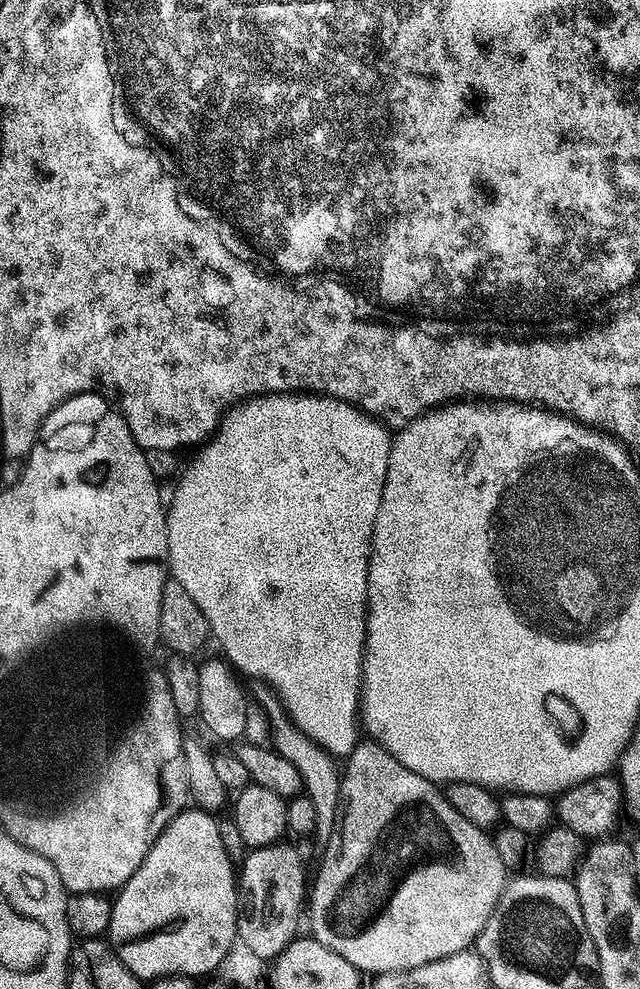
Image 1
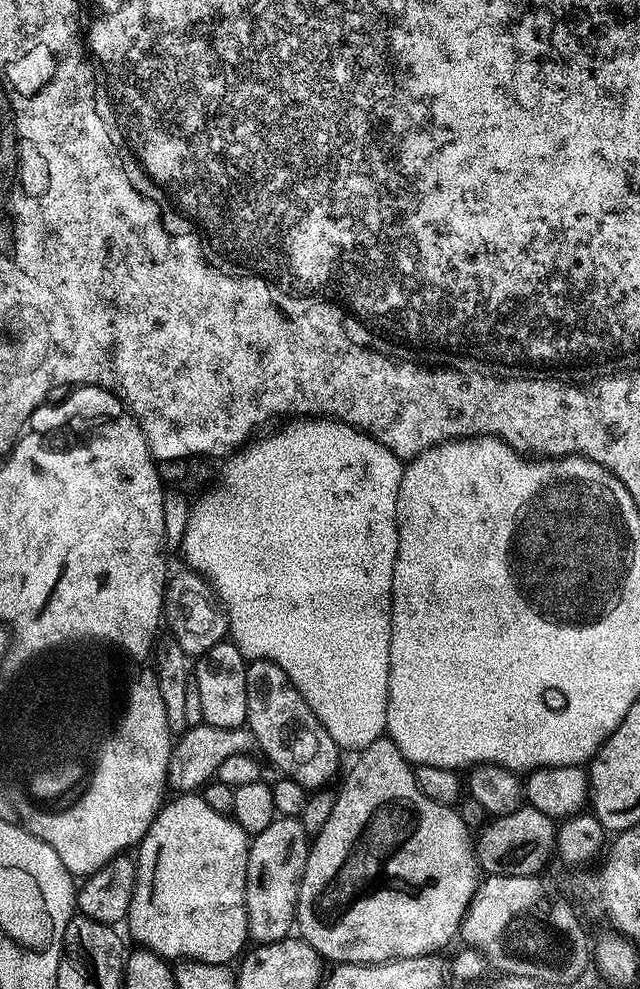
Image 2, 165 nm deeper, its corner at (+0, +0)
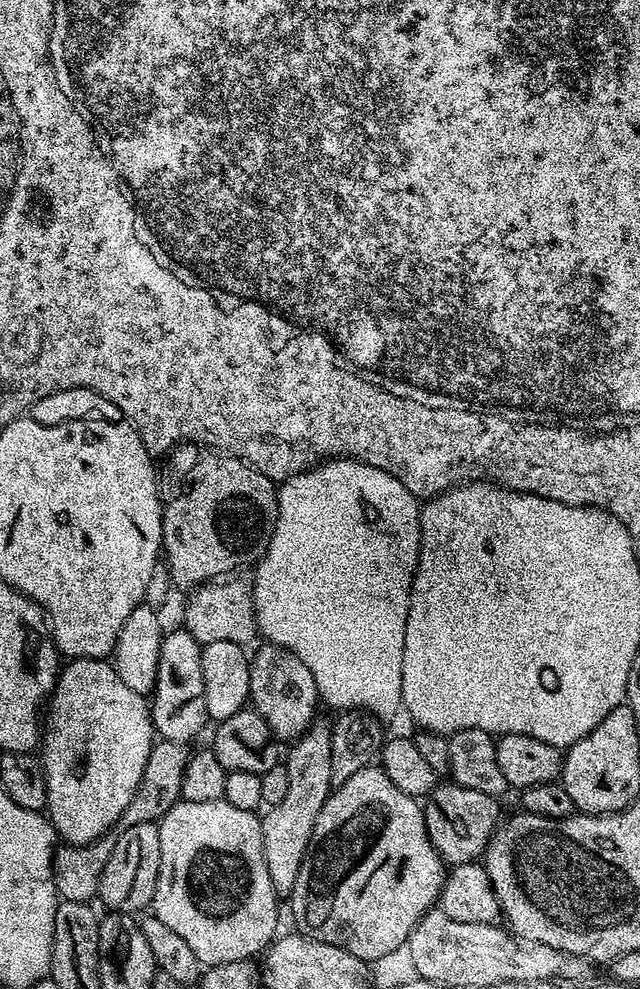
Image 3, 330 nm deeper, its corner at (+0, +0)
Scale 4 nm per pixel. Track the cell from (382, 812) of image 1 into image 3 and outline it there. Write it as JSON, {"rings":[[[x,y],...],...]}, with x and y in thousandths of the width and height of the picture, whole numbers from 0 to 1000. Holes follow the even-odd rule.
{"rings":[[[592,775],[570,776],[548,784],[541,791],[520,796],[519,800],[513,802],[509,811],[491,831],[491,839],[484,843],[484,851],[478,855],[478,863],[472,868],[472,876],[466,876],[466,888],[459,892],[459,900],[453,907],[456,926],[475,937],[470,939],[489,950],[502,950],[516,957],[528,957],[534,961],[553,965],[561,971],[583,973],[581,971],[594,971],[598,967],[622,962],[623,959],[627,962],[636,956],[638,946],[647,940],[650,933],[669,921],[683,917],[695,885],[694,870],[684,863],[684,859],[678,859],[678,855],[666,843],[666,831],[658,810],[641,803],[628,803],[628,799],[622,799],[622,795],[616,795],[616,791],[609,791],[609,787],[602,783],[598,777]]]}

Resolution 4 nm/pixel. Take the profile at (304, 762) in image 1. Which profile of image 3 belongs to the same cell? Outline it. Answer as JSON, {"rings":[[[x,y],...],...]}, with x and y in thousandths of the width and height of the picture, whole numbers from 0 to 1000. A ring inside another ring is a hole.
{"rings":[[[413,649],[408,652],[400,660],[397,658],[392,660],[388,668],[391,715],[403,722],[409,722],[409,726],[416,726],[433,749],[464,748],[491,731],[492,724],[488,723],[494,720],[494,712],[497,713],[491,681],[484,681],[478,669],[472,669],[466,661],[433,651]]]}

